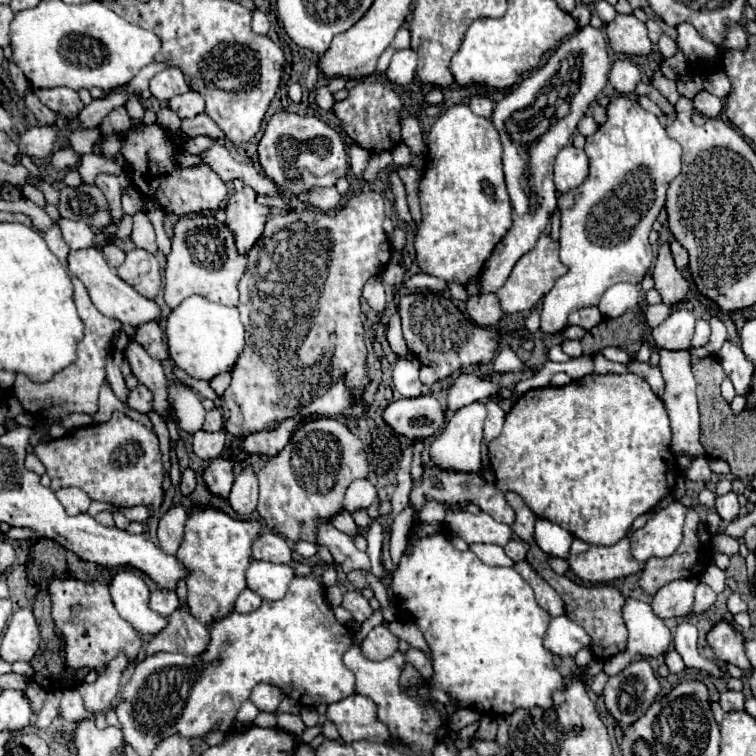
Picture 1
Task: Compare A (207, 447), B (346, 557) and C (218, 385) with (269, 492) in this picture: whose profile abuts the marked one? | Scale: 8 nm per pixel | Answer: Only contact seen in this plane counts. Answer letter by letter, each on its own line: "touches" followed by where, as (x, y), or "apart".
A: apart
B: touches (317, 527)
C: apart

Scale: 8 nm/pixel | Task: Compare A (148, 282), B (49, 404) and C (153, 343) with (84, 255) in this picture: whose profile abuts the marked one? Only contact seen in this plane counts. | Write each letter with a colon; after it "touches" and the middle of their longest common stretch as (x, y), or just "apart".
A: touches (132, 287)
B: touches (93, 302)
C: touches (145, 322)

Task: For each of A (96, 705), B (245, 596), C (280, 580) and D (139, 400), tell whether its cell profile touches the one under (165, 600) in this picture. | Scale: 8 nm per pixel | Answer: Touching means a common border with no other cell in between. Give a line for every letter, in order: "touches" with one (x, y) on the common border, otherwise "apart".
A: apart
B: apart
C: apart
D: apart

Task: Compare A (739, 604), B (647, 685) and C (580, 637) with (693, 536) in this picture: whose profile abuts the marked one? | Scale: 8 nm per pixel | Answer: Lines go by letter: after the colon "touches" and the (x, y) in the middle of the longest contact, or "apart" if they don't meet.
A: apart
B: apart
C: apart

